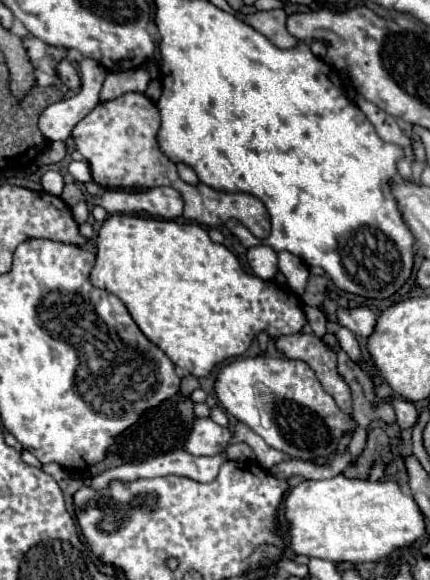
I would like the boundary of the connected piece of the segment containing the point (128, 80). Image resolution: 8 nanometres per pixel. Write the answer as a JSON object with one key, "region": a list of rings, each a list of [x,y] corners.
{"region":[[[151,61],[149,71],[145,71],[143,67],[139,67],[139,69],[131,69],[131,71],[109,73],[105,77],[103,87],[101,87],[99,99],[101,101],[111,101],[111,99],[117,99],[117,97],[121,97],[123,93],[129,93],[129,91],[143,93],[145,87],[147,87],[147,83],[149,83],[149,79],[153,79],[153,77],[159,77],[155,61]]]}

